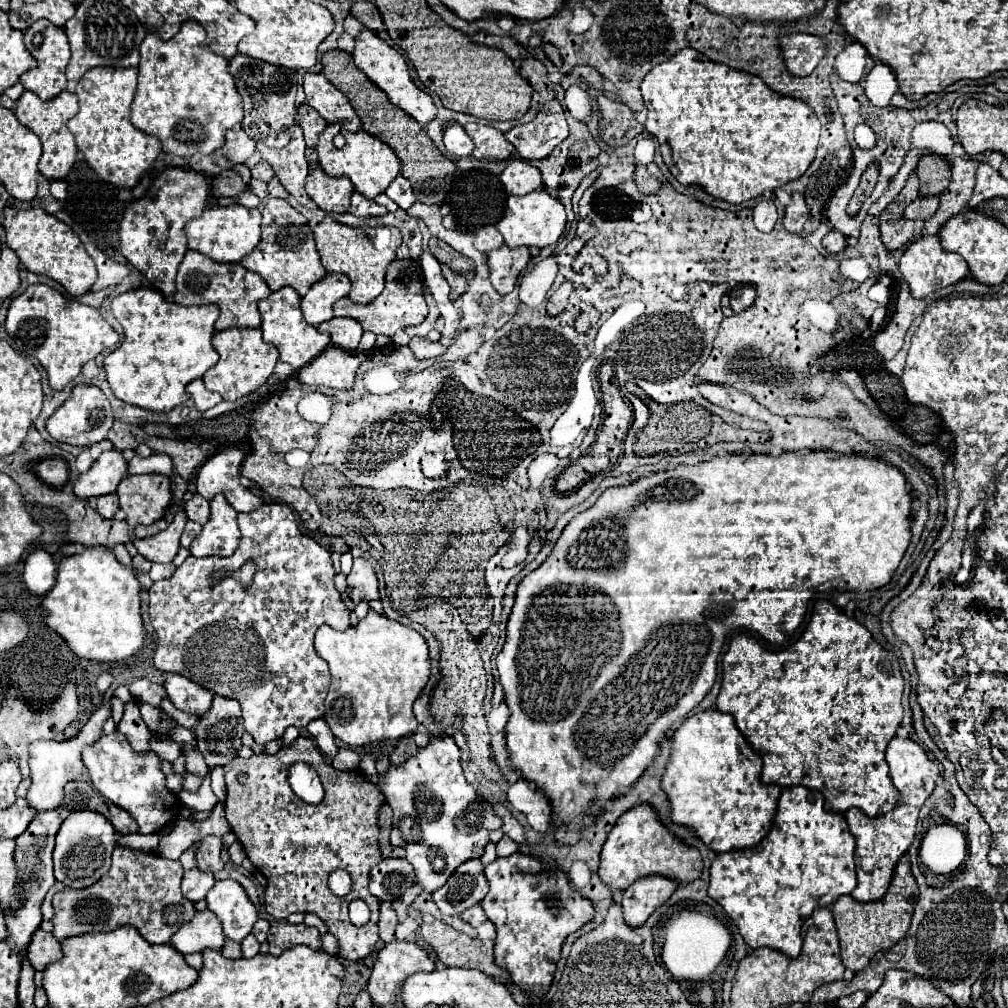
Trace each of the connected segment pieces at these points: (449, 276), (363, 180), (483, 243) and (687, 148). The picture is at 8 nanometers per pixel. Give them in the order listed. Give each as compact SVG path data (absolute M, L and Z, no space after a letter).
M441 266L441 268L443 268L445 280L447 280L449 286L451 286L449 298L451 298L451 300L457 300L457 298L465 292L465 276L463 276L463 274L457 274L457 272L453 272L453 270L449 270L447 266Z
M329 124L319 136L317 154L319 154L319 166L323 168L323 172L329 174L329 176L347 176L347 178L351 178L355 190L365 194L367 198L375 198L377 194L385 192L387 186L393 182L393 178L401 172L401 162L397 160L395 152L385 142L381 142L379 138L371 136L365 130L359 130L359 132L341 130L347 144L343 148L335 148L333 138L337 134L339 134L339 126Z
M483 226L477 236L475 236L475 248L483 254L495 250L495 248L501 248L503 246L503 236L499 234L499 230L495 226Z
M681 50L655 66L643 78L641 94L647 108L643 130L659 140L663 162L671 174L683 186L699 186L713 198L743 204L761 196L765 190L775 190L801 178L815 160L821 124L811 106L797 98L783 98L753 74L711 62L695 50Z

